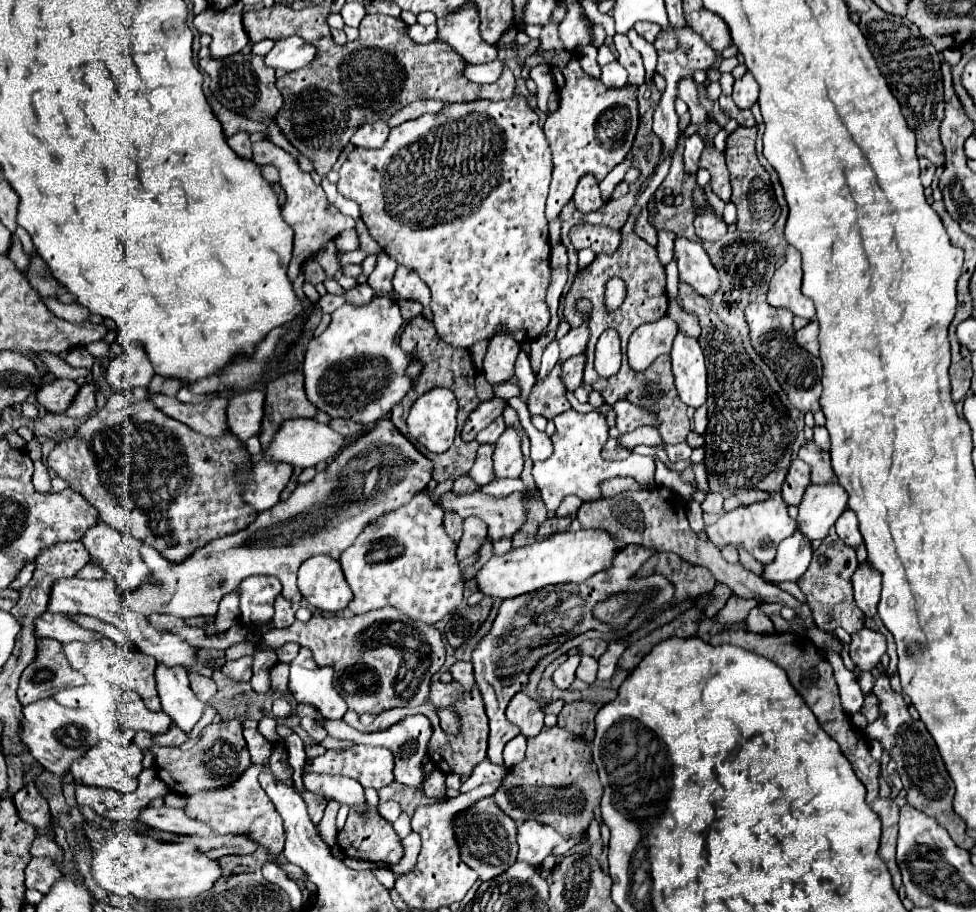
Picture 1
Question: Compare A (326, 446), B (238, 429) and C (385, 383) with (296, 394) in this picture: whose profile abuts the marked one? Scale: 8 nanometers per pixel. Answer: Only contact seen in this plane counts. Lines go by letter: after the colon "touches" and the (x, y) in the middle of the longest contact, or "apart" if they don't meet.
A: touches (281, 424)
B: touches (262, 411)
C: touches (306, 395)

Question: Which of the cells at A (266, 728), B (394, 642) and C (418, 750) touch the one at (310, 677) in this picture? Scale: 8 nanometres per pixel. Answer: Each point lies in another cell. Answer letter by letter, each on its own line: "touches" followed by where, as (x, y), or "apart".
A: apart
B: touches (333, 684)
C: touches (330, 718)

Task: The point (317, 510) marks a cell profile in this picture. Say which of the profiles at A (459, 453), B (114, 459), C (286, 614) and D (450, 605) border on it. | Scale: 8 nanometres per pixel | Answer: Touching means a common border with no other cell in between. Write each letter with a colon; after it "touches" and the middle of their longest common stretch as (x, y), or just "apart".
A: touches (432, 466)
B: touches (198, 547)
C: touches (289, 600)
D: touches (376, 519)

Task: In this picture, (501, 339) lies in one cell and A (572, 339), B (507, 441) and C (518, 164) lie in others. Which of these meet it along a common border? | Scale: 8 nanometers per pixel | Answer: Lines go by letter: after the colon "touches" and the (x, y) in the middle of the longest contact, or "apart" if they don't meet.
A: apart
B: apart
C: touches (508, 330)

